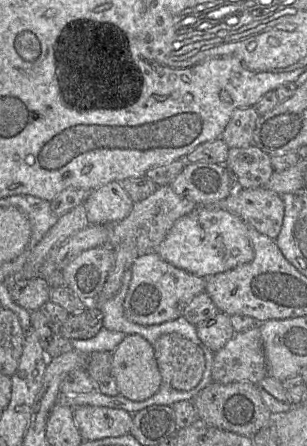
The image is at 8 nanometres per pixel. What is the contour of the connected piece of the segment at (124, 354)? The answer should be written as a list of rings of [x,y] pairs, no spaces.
[[[127,334],[112,352],[111,376],[117,382],[119,394],[132,401],[144,401],[156,394],[162,377],[152,344],[141,335]]]

